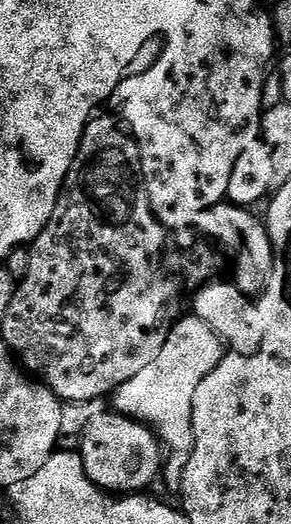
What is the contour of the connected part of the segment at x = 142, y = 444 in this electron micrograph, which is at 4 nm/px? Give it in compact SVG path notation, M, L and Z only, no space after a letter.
M102 413L87 421L79 438L79 454L87 477L106 493L141 493L163 471L163 448L153 428L128 415Z

